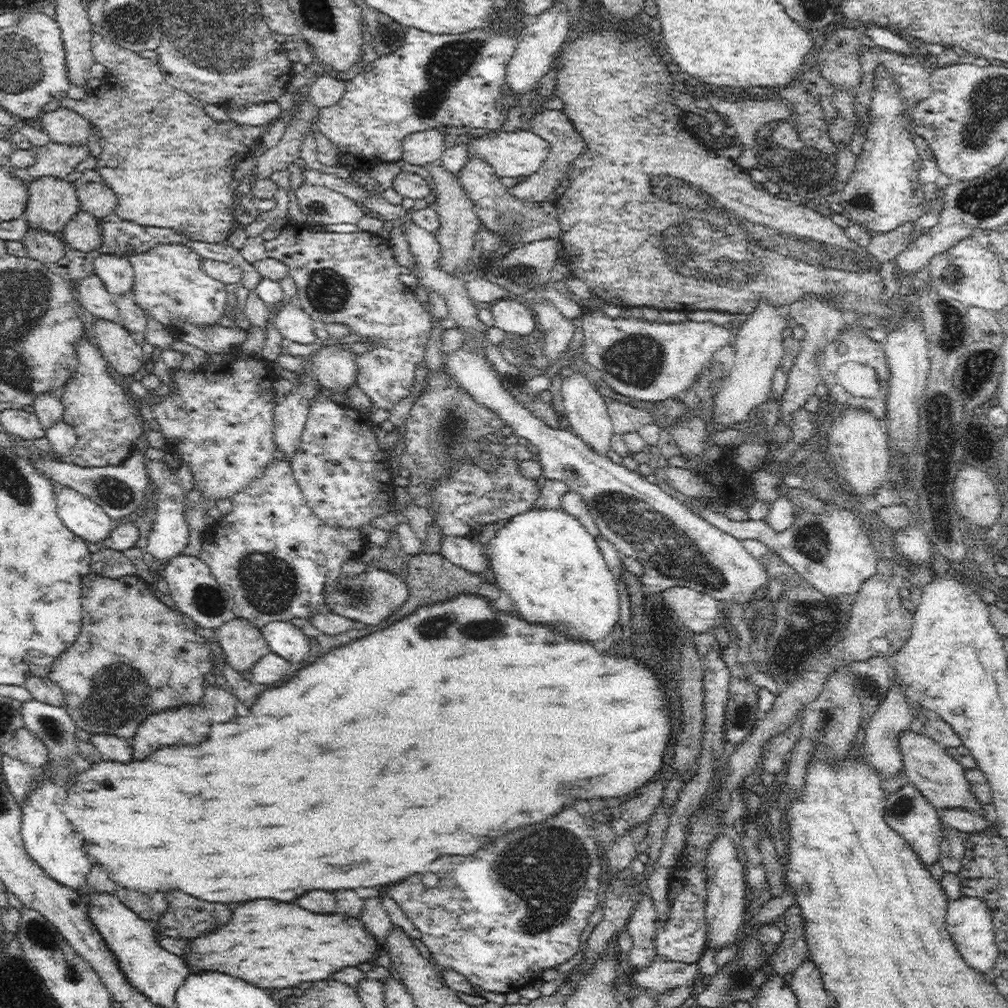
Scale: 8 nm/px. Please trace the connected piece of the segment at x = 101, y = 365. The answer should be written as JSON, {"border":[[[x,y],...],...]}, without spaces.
{"border":[[[84,329],[82,336],[74,342],[78,368],[60,392],[64,405],[62,420],[74,428],[77,436],[69,460],[86,467],[118,465],[130,456],[130,452],[140,448],[140,434],[146,428],[139,420],[138,406],[128,392],[126,382],[113,375],[101,350],[90,343],[91,332]]]}

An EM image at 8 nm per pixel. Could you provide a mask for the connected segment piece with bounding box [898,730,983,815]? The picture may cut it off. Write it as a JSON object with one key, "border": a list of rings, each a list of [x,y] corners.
{"border":[[[912,730],[900,732],[898,743],[900,743],[900,753],[904,758],[906,783],[914,785],[918,791],[922,792],[922,795],[939,812],[944,809],[962,808],[982,815],[982,804],[978,803],[978,799],[972,793],[970,782],[966,779],[965,769],[946,752],[946,748],[936,743],[930,736],[918,734]]]}

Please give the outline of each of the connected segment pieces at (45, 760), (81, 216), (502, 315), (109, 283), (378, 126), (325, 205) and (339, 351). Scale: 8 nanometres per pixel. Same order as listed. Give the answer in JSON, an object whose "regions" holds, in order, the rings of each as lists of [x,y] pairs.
{"regions":[[[[25,727],[15,733],[13,746],[17,753],[16,758],[27,767],[46,766],[49,763],[50,751],[48,751],[48,747]]],[[[78,211],[60,231],[60,238],[67,249],[90,252],[100,247],[102,236],[100,221],[88,211]]],[[[499,299],[489,305],[494,325],[515,335],[529,335],[536,326],[534,313],[516,300]]],[[[97,254],[91,268],[113,296],[130,293],[134,288],[134,272],[128,257]]],[[[490,26],[488,28],[474,28],[470,32],[464,32],[464,34],[432,34],[431,32],[424,32],[414,27],[407,28],[406,40],[404,44],[400,46],[397,52],[382,56],[374,62],[368,63],[364,69],[362,69],[354,78],[346,80],[345,93],[343,97],[332,106],[319,108],[319,116],[315,122],[315,129],[317,132],[321,132],[334,146],[336,146],[339,153],[337,162],[343,166],[354,166],[354,164],[360,164],[360,157],[368,162],[372,162],[372,156],[374,158],[380,158],[380,160],[386,160],[388,162],[398,161],[402,156],[402,140],[405,136],[408,136],[411,132],[418,132],[426,129],[438,129],[448,126],[470,126],[470,128],[489,128],[492,130],[498,130],[505,122],[503,112],[499,111],[494,104],[496,100],[501,99],[502,86],[506,84],[506,72],[508,61],[516,54],[516,28],[503,34],[498,33]]],[[[303,182],[295,194],[302,212],[320,225],[357,224],[367,213],[355,200],[325,186]]],[[[326,343],[308,359],[280,353],[274,361],[290,372],[309,374],[311,378],[334,393],[348,393],[357,385],[356,353],[339,344]]]]}

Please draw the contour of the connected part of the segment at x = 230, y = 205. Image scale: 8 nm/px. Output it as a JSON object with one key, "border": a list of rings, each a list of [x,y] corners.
{"border":[[[100,29],[94,31],[90,38],[93,60],[98,64],[106,66],[107,73],[101,79],[101,85],[90,92],[88,96],[82,100],[75,100],[70,97],[61,99],[61,106],[64,108],[74,109],[76,114],[84,117],[90,127],[94,129],[92,133],[92,141],[94,142],[97,153],[97,164],[94,168],[108,184],[108,187],[114,191],[118,202],[114,212],[121,220],[129,220],[142,226],[157,226],[160,228],[171,228],[180,233],[186,232],[186,236],[192,241],[216,243],[222,242],[228,238],[228,233],[236,226],[235,213],[238,209],[235,194],[237,193],[230,182],[232,182],[234,171],[238,160],[242,160],[246,155],[251,154],[256,145],[259,144],[263,134],[268,130],[268,126],[248,126],[232,119],[228,121],[216,121],[210,118],[204,111],[206,103],[190,96],[183,90],[174,88],[167,83],[162,74],[162,69],[158,66],[158,61],[142,58],[138,53],[123,48],[116,43],[111,37],[108,37]]]}

